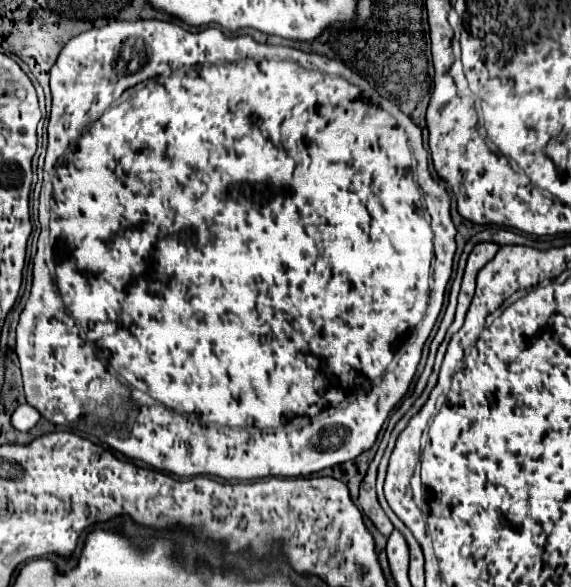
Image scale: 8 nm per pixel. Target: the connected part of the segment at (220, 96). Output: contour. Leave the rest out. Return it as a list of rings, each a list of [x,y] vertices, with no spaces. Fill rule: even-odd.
[[[156,19],[112,21],[106,27],[90,29],[70,39],[50,71],[50,89],[52,113],[48,123],[46,169],[56,169],[56,173],[52,173],[50,209],[54,277],[50,271],[50,255],[36,255],[32,293],[16,327],[16,355],[22,369],[26,401],[36,407],[44,419],[68,429],[78,429],[80,419],[86,421],[86,417],[94,417],[96,421],[92,425],[100,425],[100,429],[86,423],[80,427],[80,433],[94,433],[102,443],[122,455],[142,459],[154,469],[178,477],[212,475],[226,481],[306,477],[326,467],[352,461],[370,449],[386,417],[412,383],[422,347],[443,305],[456,252],[450,197],[444,185],[430,179],[430,154],[423,147],[421,129],[396,103],[378,95],[368,81],[340,61],[322,55],[304,55],[290,47],[260,45],[250,37],[228,37],[216,27],[186,31],[176,23]],[[124,93],[128,93],[126,101],[118,103]],[[86,111],[104,111],[98,119],[88,123],[88,131]],[[424,315],[426,323],[420,323]],[[74,321],[82,325],[88,342],[80,337]],[[92,345],[104,351],[108,365],[112,365],[118,377],[124,377],[128,385],[122,385],[116,375],[108,373],[106,361],[92,355]],[[132,387],[148,393],[158,403],[138,404],[132,398]],[[139,408],[140,419],[136,419],[136,425],[130,429],[130,413],[138,412]],[[102,429],[116,433],[110,431],[106,437]]]

